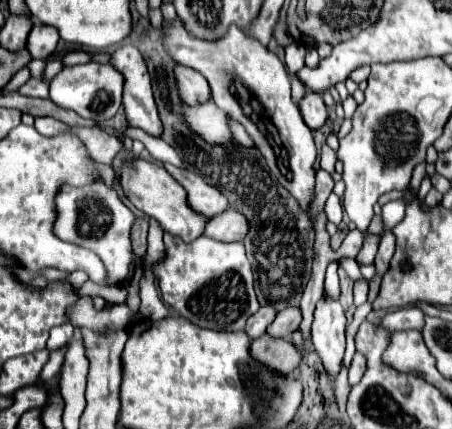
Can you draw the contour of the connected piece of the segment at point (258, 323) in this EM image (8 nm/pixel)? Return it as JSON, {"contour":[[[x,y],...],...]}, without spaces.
{"contour":[[[263,306],[263,308],[259,308],[259,310],[247,320],[247,328],[245,328],[247,336],[249,336],[251,340],[263,336],[265,330],[267,330],[267,326],[269,326],[269,322],[273,322],[275,314],[277,314],[277,312],[275,312],[273,306]]]}

